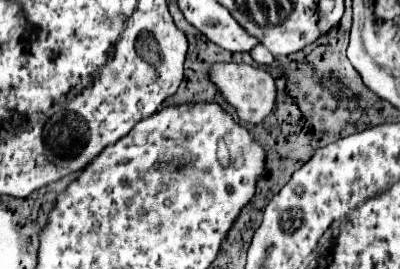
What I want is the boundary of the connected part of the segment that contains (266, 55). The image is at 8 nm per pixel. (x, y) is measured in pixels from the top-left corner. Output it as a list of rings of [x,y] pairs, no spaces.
[[[260,43],[250,51],[250,55],[252,55],[252,59],[254,59],[256,63],[260,63],[260,65],[272,65],[272,63],[274,63],[272,53],[270,53],[268,49],[264,49],[264,45],[260,45]]]

